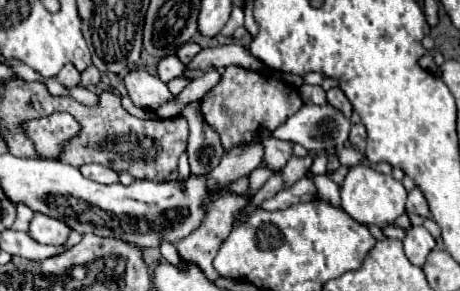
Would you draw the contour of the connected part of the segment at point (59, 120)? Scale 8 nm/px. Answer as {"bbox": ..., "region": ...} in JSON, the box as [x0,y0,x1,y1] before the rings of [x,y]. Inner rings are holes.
{"bbox":[23,112,79,158],"region":[[[57,112],[47,118],[25,122],[23,128],[29,134],[29,138],[35,142],[37,152],[45,158],[53,158],[59,154],[61,146],[77,134],[79,122],[71,114]]]}

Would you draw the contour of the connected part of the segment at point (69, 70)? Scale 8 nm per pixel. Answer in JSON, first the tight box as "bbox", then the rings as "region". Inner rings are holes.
{"bbox":[57,64,81,88],"region":[[[73,64],[63,66],[63,70],[57,74],[57,82],[63,84],[65,88],[75,88],[79,84],[79,78],[81,78],[81,74],[77,72],[77,68]]]}

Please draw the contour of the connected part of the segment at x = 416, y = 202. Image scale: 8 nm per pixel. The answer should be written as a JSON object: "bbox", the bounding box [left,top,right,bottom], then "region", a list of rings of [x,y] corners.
{"bbox":[409,188,431,218],"region":[[[413,188],[413,190],[409,192],[409,204],[415,208],[415,214],[419,214],[419,216],[423,216],[423,218],[431,218],[427,200],[425,200],[425,196],[423,196],[423,192],[421,192],[419,188]]]}

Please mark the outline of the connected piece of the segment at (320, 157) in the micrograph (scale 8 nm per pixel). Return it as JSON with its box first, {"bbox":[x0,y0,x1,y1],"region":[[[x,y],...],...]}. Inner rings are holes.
{"bbox":[311,152,331,176],"region":[[[319,152],[313,166],[311,166],[311,176],[317,176],[317,174],[325,174],[327,172],[327,156],[331,152]]]}

